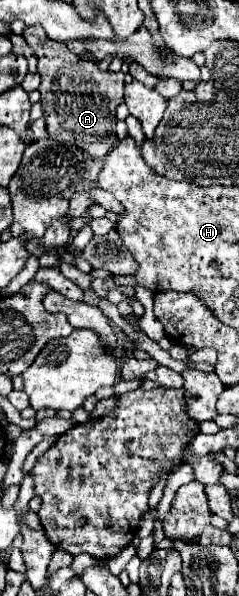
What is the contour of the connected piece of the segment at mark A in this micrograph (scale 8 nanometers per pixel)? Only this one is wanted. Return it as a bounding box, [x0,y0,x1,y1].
[23,26,125,158]

